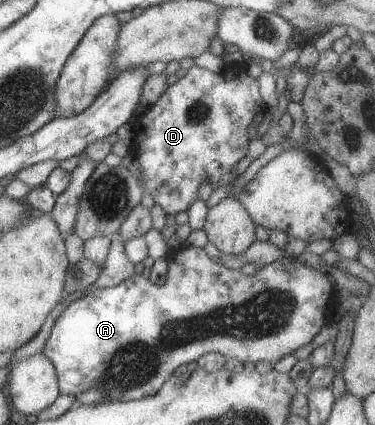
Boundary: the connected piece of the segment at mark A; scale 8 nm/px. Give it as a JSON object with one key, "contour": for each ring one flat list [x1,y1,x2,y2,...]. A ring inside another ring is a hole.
{"contour":[[187,244,180,245,177,250,171,251,166,261,168,271,165,275,166,281,162,286,155,286,141,275,134,274,122,280,117,286,92,288,88,294,65,306,64,311,54,322,48,340,44,344,44,350,42,350,44,357,52,364,55,370,59,394,70,394,70,396,74,396,77,399,77,404,86,405,108,400,120,400,120,402,139,400,144,396,156,394,160,386,166,382,166,378,174,372,175,368,178,368,181,364,186,365,187,363,196,361,200,356,208,353,220,354,225,359,236,360,240,363,250,362,255,364,259,360,265,360,273,364,276,360,280,360,280,358,288,354,293,354,302,345,309,344,314,336,319,333,322,326,328,324,328,321,334,315,337,291,333,288,330,280,317,270,312,270,312,268,308,268,308,266,304,266,304,264,300,264,298,261,294,262,294,260,290,260,287,257,277,259,267,266,260,267,260,270,254,272,252,276,246,276,238,270,220,266,220,264,217,264,212,258,208,257,203,248]]}

